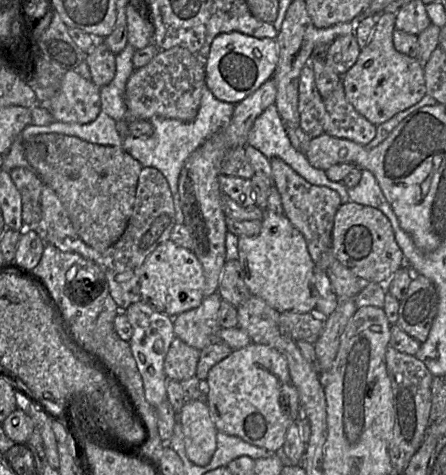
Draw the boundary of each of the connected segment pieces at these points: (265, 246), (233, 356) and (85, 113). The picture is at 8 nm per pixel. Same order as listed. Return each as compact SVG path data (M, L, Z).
M265 210L261 231L256 236L238 238L238 260L242 277L252 296L264 300L270 307L282 312L314 312L318 300L315 265L304 236L283 214Z
M251 342L241 349L233 350L229 356L214 365L203 383L203 397L218 432L237 436L269 452L280 450L288 428L299 417L298 393L291 382L287 360L280 352L267 345Z
M68 70L57 93L41 105L46 106L55 121L87 124L101 112L100 87Z

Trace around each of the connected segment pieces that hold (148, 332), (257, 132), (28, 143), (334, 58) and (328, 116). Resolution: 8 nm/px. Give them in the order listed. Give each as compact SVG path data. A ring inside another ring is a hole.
M142 300L131 304L124 312L133 327L129 344L142 377L146 400L157 408L167 399L168 379L164 372L164 360L172 341L176 338L173 318L156 311Z
M272 104L266 108L255 120L251 130L249 131L246 145L256 148L268 159L275 157L282 159L309 183L317 186L325 186L336 191L339 194L342 203L347 203L350 201L347 191L348 188L346 188L342 182L334 182L329 180L324 170L314 168L309 163L305 154L297 151L292 146L286 132L286 125L278 112L276 104Z
M47 133L32 136L23 142L27 161L39 172L44 185L50 186L61 199L81 239L102 252L124 234L132 215L138 179L143 166L122 147L103 146L75 136Z
M354 33L339 36L329 46L326 63L340 76L343 76L357 61L361 47Z
M340 81L332 93L323 99L325 106L324 134L348 139L362 146L372 141L377 126L368 121L347 101Z

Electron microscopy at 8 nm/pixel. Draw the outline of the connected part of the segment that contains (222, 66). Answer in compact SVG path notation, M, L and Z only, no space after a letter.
M238 32L216 36L205 61L206 86L220 101L237 104L275 74L278 46L275 39L255 38Z

